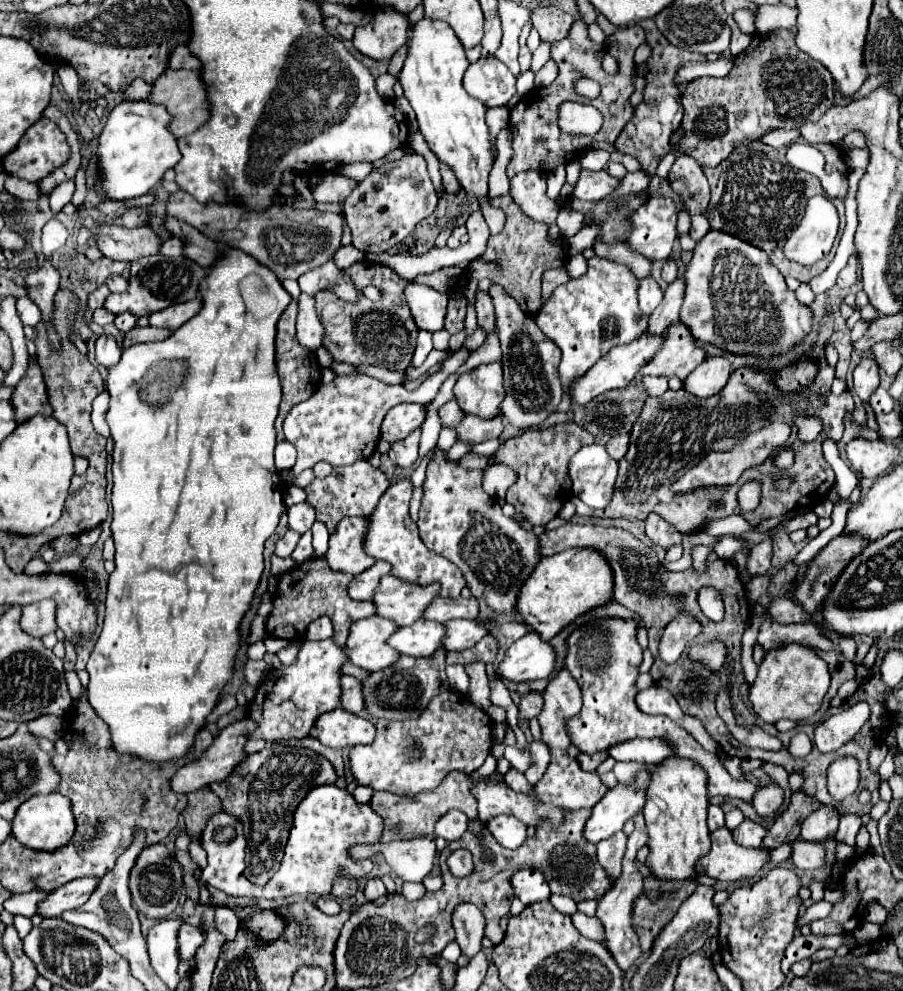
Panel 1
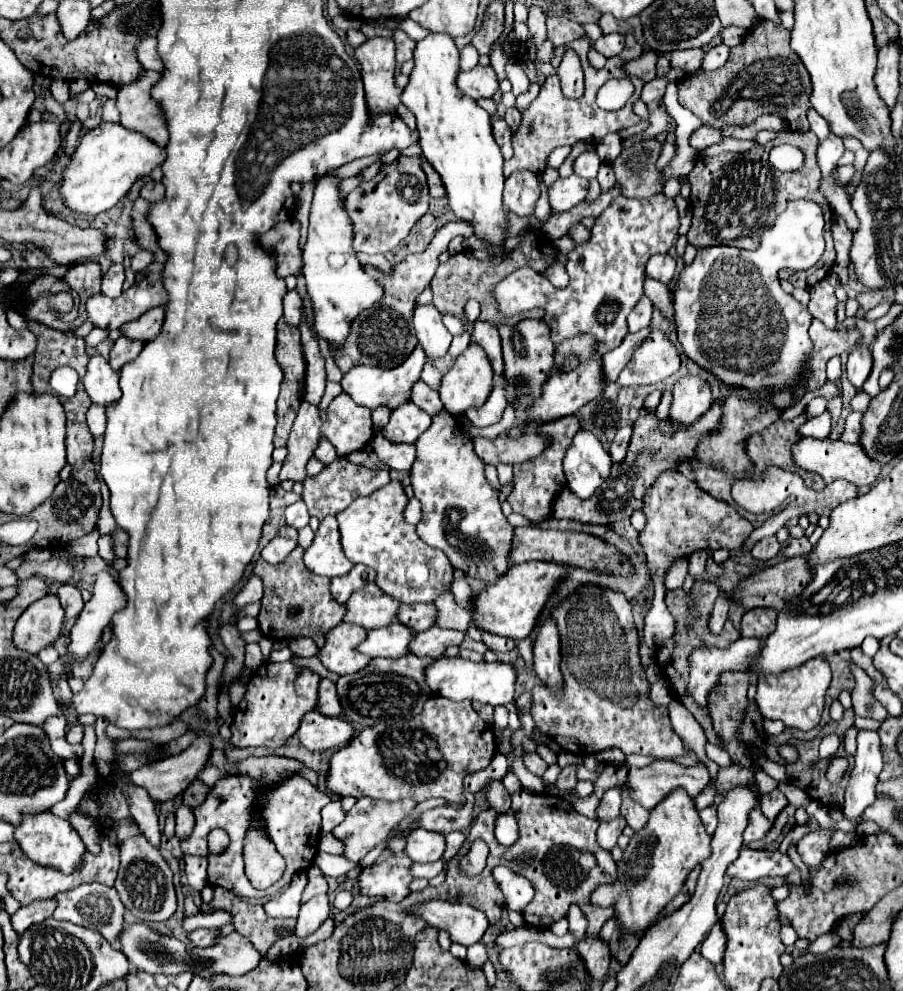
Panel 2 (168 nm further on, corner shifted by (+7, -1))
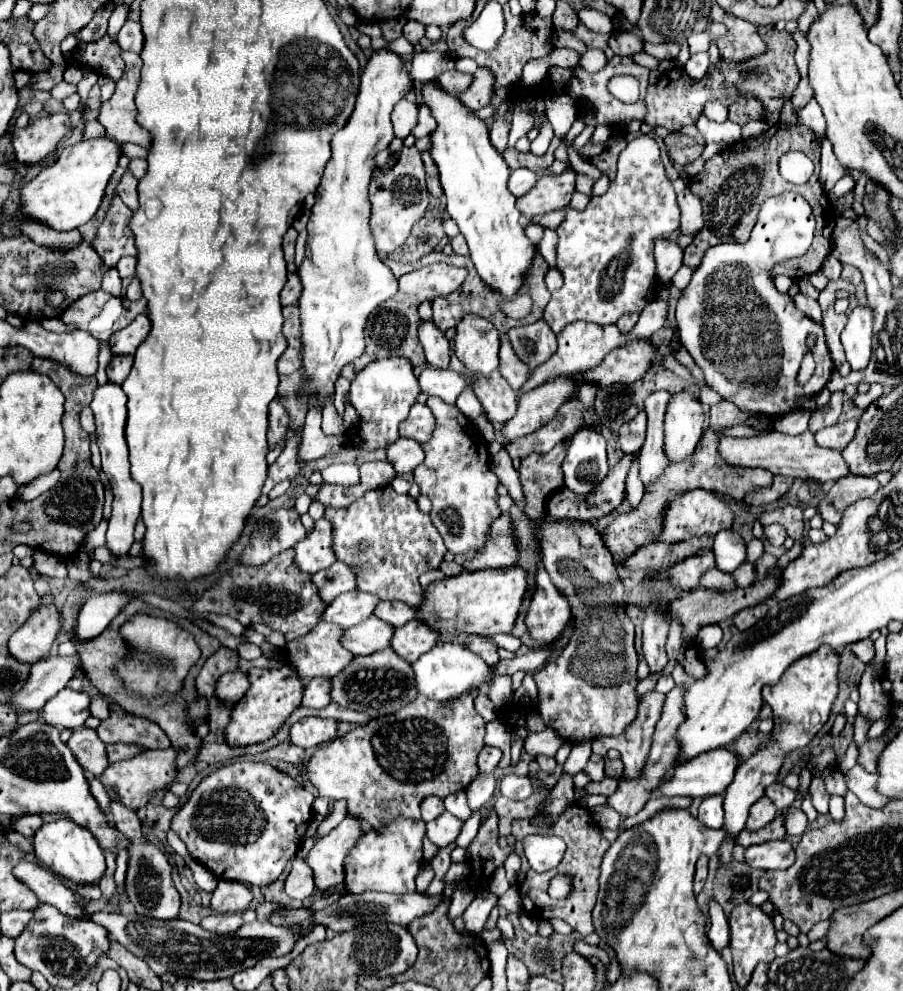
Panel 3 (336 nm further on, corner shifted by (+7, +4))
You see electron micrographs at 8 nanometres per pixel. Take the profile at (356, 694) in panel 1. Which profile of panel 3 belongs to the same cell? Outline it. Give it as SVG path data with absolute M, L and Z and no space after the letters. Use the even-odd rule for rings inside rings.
M316 677L310 683L306 681L302 705L314 707L314 709L322 709L322 707L326 707L332 701L330 691L332 691L332 683L330 683L328 677Z

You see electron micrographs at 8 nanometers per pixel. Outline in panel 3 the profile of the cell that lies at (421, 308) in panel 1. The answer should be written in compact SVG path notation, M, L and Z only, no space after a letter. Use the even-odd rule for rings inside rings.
M422 321L418 327L418 337L426 353L426 361L434 367L446 369L450 361L450 345L446 335L436 327L434 321Z

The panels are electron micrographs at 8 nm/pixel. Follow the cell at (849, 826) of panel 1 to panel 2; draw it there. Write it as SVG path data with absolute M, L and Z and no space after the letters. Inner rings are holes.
M872 730L858 732L858 752L854 756L854 768L850 772L850 780L846 786L846 802L844 814L848 818L856 818L876 800L874 786L878 782L878 774L882 770L882 754L880 754L880 736Z

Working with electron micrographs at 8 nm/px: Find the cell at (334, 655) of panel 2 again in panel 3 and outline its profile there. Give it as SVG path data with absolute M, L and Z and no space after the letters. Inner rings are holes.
M320 621L308 637L288 641L288 661L296 667L300 679L334 677L348 667L354 655L342 647L342 635L344 629L340 629L340 625Z

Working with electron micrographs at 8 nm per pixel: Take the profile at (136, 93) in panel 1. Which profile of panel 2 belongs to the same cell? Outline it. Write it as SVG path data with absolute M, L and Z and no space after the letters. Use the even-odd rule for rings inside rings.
M106 100L102 104L102 122L118 122L120 114L118 114L118 108L116 108L116 102L114 100Z

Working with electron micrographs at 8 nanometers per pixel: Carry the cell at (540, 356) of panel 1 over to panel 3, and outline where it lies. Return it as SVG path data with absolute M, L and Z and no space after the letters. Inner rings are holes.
M544 319L532 325L510 329L508 339L516 357L524 361L530 369L536 369L538 365L548 361L548 357L556 351L556 335Z

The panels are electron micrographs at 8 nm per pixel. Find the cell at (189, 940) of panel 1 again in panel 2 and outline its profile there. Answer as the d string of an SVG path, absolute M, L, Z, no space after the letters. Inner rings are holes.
M198 928L198 930L190 932L190 940L192 940L192 944L194 944L194 946L200 946L200 948L204 948L204 946L212 946L212 944L216 942L218 936L220 936L220 930L218 930L218 928L214 928L214 930Z

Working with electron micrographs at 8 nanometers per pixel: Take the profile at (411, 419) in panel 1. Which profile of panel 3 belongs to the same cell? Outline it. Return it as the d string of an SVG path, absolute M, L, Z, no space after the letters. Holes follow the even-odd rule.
M414 403L408 417L400 423L400 437L408 437L418 443L424 443L432 435L432 429L434 429L432 411L422 403Z

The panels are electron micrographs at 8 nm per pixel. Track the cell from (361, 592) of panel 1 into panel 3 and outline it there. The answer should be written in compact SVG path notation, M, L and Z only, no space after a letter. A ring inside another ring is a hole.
M336 561L328 569L324 569L320 573L314 573L312 575L312 581L318 585L320 597L326 603L332 603L340 593L346 593L346 591L356 589L358 573L354 569L350 569L346 563Z

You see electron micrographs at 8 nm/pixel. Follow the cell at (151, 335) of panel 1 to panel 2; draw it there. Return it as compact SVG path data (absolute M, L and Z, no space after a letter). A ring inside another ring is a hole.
M120 336L120 338L114 342L114 346L112 346L110 366L112 366L116 372L120 372L120 368L122 368L124 364L128 364L130 360L134 360L134 358L140 354L142 346L144 346L144 342L128 340L128 338Z

